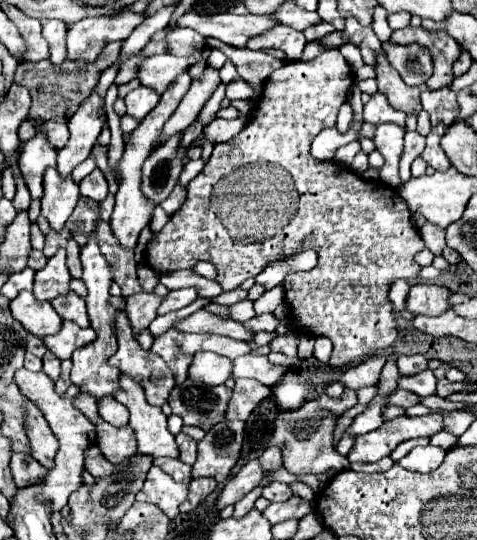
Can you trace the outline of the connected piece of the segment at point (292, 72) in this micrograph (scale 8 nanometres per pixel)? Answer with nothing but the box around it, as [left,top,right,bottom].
[144,48,424,368]

